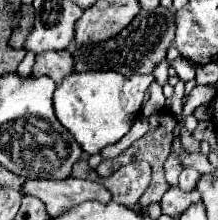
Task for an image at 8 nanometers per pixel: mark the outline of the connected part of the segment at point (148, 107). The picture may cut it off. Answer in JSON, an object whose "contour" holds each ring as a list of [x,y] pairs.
{"contour":[[[153,82],[148,90],[150,92],[150,98],[141,109],[141,114],[146,118],[149,118],[157,111],[161,111],[165,107],[166,102],[162,87],[157,82]]]}

